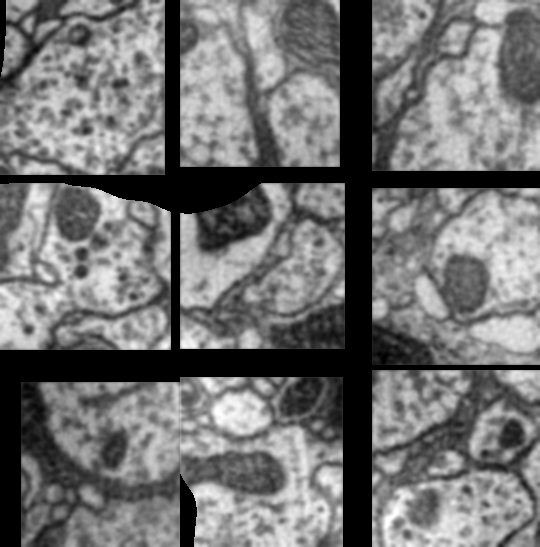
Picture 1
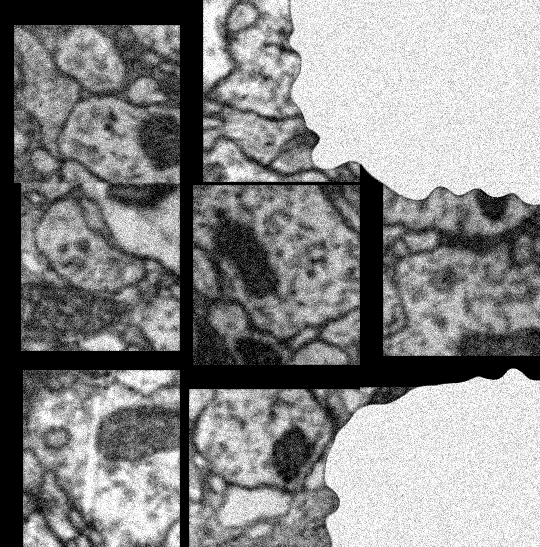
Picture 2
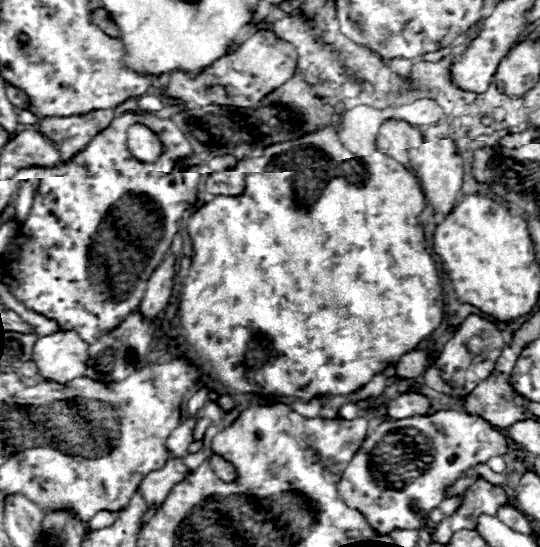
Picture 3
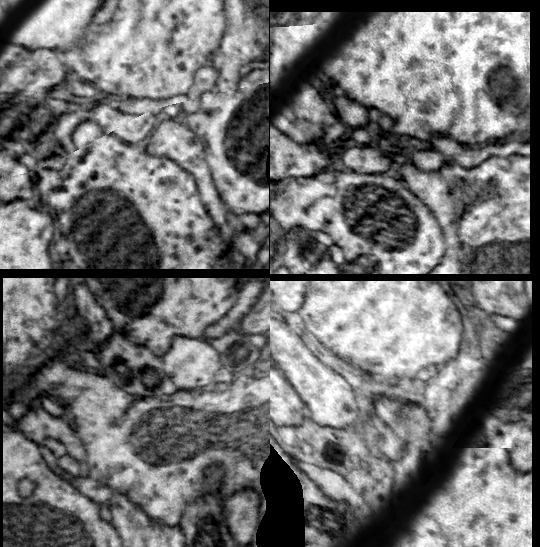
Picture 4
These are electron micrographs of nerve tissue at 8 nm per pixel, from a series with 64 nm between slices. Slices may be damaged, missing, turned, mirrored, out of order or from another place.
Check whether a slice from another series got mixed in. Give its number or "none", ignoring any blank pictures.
none

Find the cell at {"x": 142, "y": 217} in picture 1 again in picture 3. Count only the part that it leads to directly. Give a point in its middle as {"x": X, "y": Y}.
{"x": 102, "y": 18}

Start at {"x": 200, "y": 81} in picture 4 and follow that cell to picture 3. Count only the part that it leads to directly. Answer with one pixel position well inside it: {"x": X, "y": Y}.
{"x": 17, "y": 96}

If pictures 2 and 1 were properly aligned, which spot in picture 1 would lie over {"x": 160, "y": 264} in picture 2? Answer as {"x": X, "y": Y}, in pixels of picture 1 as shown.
{"x": 220, "y": 292}

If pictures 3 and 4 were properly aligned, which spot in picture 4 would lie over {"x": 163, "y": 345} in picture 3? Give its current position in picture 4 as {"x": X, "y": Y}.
{"x": 81, "y": 353}

